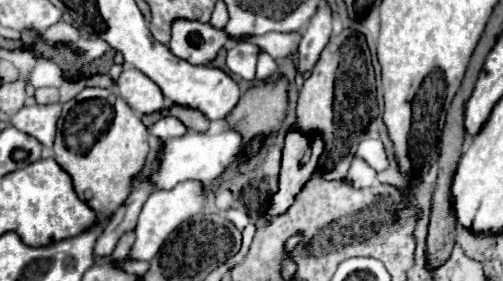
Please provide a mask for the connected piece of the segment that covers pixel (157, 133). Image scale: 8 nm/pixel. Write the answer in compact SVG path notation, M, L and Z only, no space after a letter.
M162 117L152 129L150 133L154 137L162 137L162 139L170 139L170 137L180 137L188 133L188 127L184 127L184 123L180 123L180 119L176 117Z

